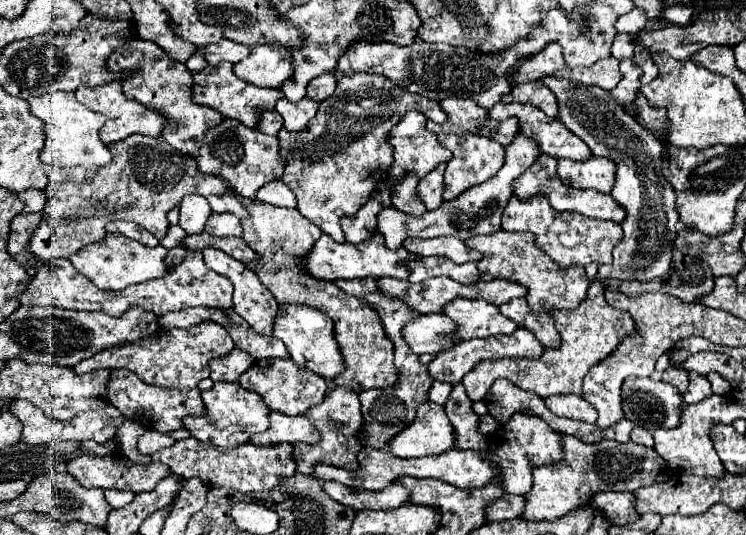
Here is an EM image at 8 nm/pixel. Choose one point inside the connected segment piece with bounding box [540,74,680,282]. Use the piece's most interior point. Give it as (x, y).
(645, 252)

